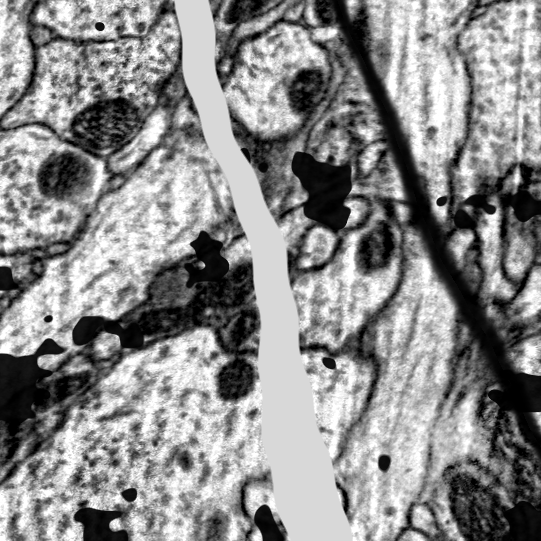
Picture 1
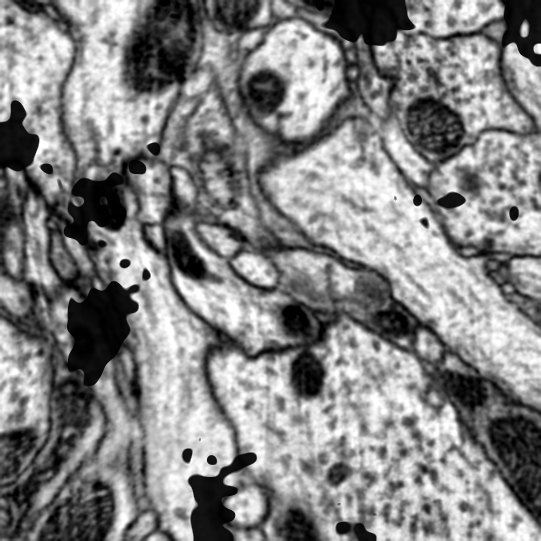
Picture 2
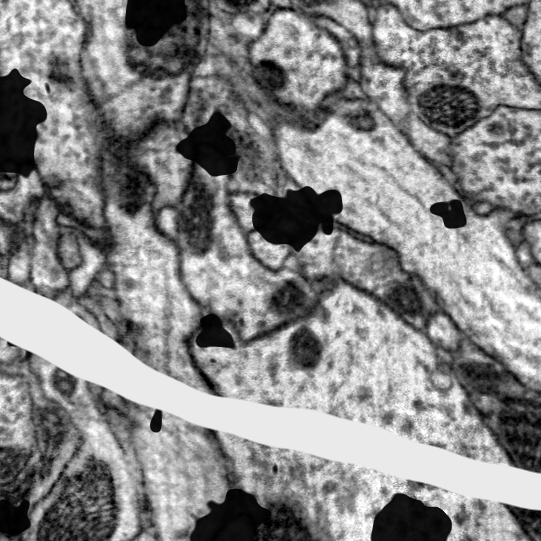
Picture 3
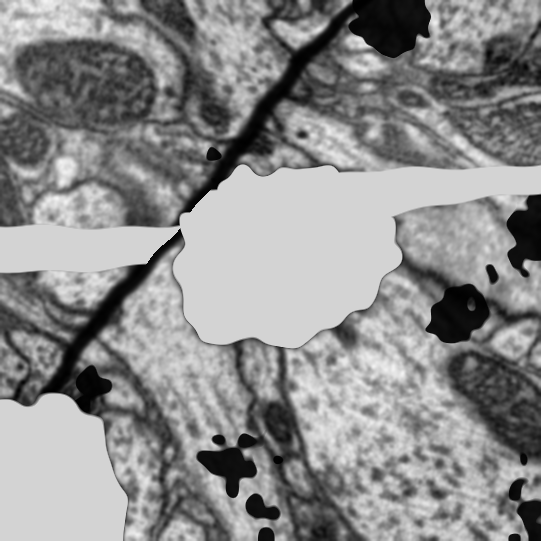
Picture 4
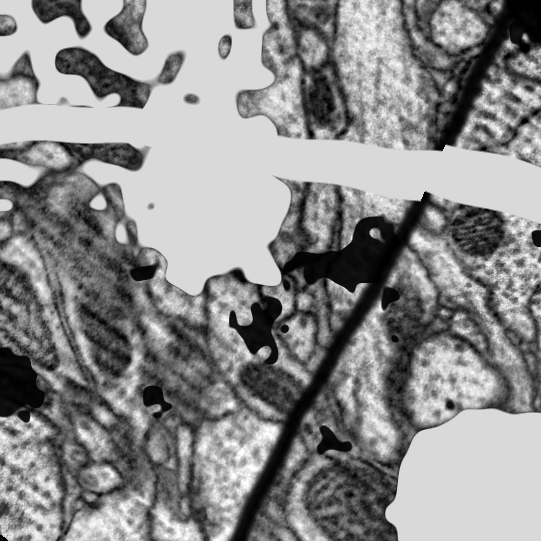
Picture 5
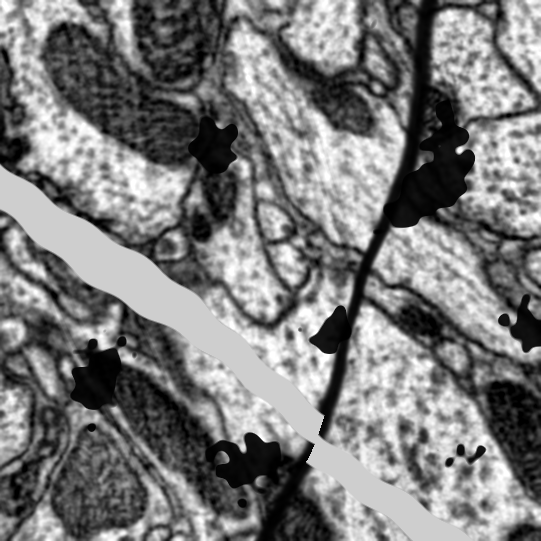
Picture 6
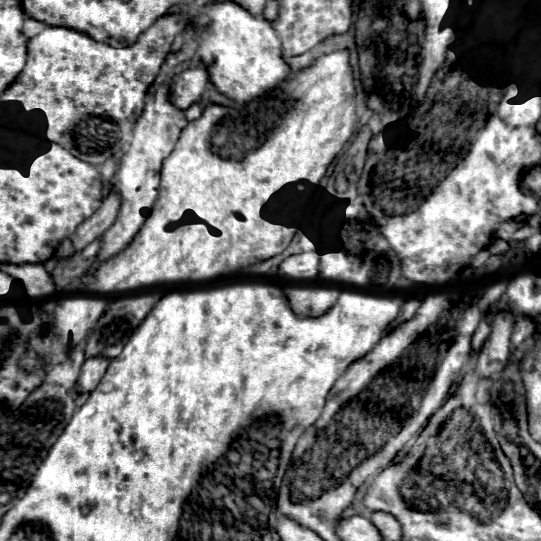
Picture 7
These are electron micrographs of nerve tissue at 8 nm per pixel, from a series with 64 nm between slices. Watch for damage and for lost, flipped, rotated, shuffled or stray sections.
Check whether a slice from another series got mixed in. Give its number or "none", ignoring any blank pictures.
none

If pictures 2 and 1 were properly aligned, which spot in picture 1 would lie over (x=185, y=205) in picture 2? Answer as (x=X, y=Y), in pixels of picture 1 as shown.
(x=370, y=181)

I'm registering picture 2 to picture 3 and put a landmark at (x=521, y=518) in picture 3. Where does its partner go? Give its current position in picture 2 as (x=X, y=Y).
(x=525, y=499)

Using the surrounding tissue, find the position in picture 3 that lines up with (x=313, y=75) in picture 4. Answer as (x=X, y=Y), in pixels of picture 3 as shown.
(x=80, y=250)

